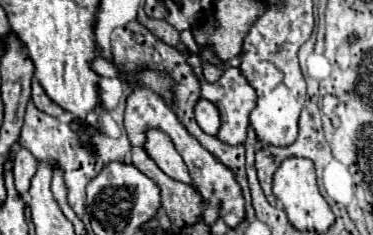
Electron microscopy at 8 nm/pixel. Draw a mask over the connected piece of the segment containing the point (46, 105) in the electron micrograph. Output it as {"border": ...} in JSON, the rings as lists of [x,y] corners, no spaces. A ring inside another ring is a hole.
{"border":[[[33,80],[31,100],[33,100],[33,104],[35,104],[41,112],[45,112],[45,114],[49,114],[49,116],[59,116],[59,114],[63,112],[61,108],[57,108],[57,104],[53,104],[53,100],[49,100],[49,96],[45,96],[45,90],[41,88],[41,84],[39,84],[37,80]]]}

